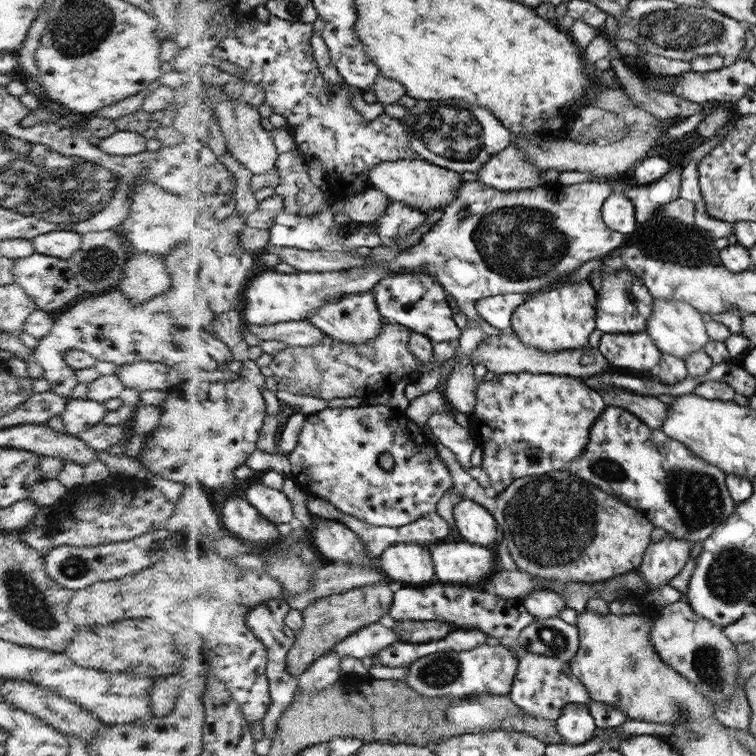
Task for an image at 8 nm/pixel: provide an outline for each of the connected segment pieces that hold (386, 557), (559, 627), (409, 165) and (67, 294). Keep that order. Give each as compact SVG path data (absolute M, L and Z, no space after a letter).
M400 543L378 558L380 569L401 586L426 586L436 580L431 547L418 543Z
M560 617L535 619L519 634L518 642L532 653L558 657L568 664L577 656L578 629Z
M422 158L383 162L370 174L374 188L385 192L392 201L406 202L406 205L412 205L426 212L451 206L452 202L459 198L459 188L464 182L460 173L441 168L432 161Z
M36 251L30 256L15 258L12 265L14 283L24 288L24 292L34 300L38 309L51 313L53 310L64 308L78 294L78 281L70 272L69 261L56 256L40 254Z

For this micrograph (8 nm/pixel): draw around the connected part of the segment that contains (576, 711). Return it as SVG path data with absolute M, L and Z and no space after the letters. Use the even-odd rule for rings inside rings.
M568 704L563 708L563 714L556 720L556 728L564 743L570 746L580 746L594 737L596 719L589 713L589 707L584 704Z

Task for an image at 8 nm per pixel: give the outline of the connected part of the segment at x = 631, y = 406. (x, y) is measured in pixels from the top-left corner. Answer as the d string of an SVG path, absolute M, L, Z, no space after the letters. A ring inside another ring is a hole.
M606 388L601 390L600 394L607 406L626 409L652 428L662 428L668 406L657 397L638 395L618 388Z

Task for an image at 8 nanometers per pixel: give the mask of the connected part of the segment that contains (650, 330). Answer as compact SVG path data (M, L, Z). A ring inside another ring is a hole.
M654 299L654 310L651 318L648 319L646 331L648 336L655 340L662 353L668 353L680 359L687 359L710 342L707 325L699 309L692 307L686 301L676 299Z

